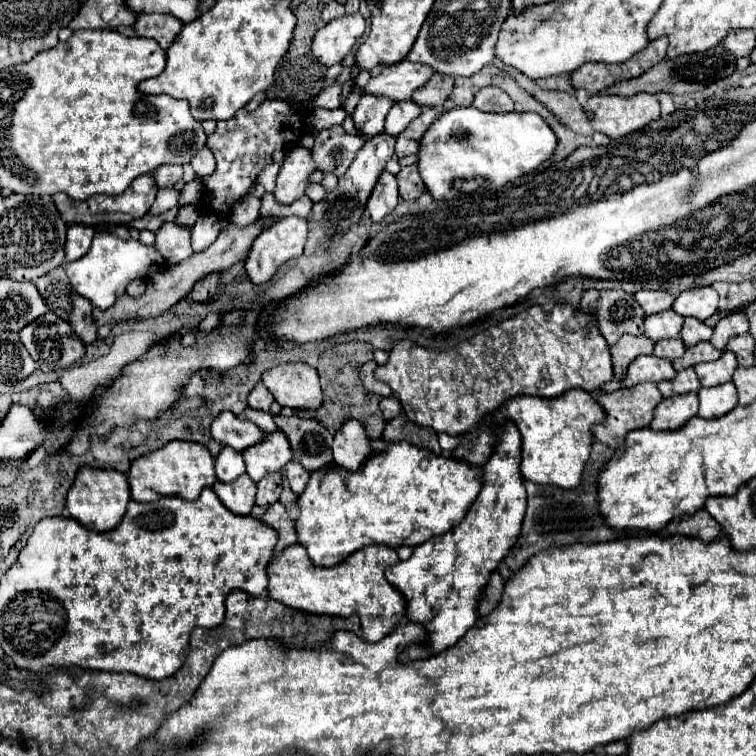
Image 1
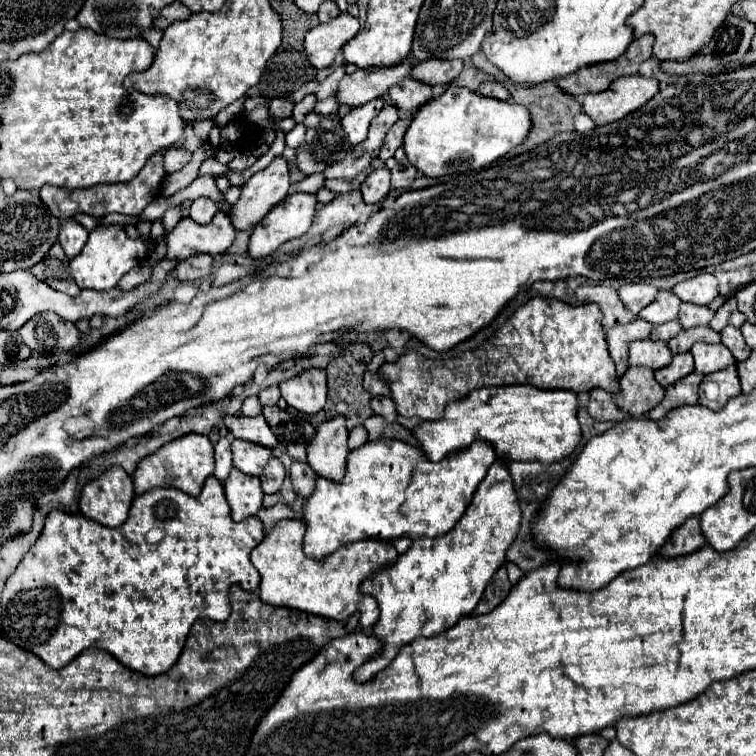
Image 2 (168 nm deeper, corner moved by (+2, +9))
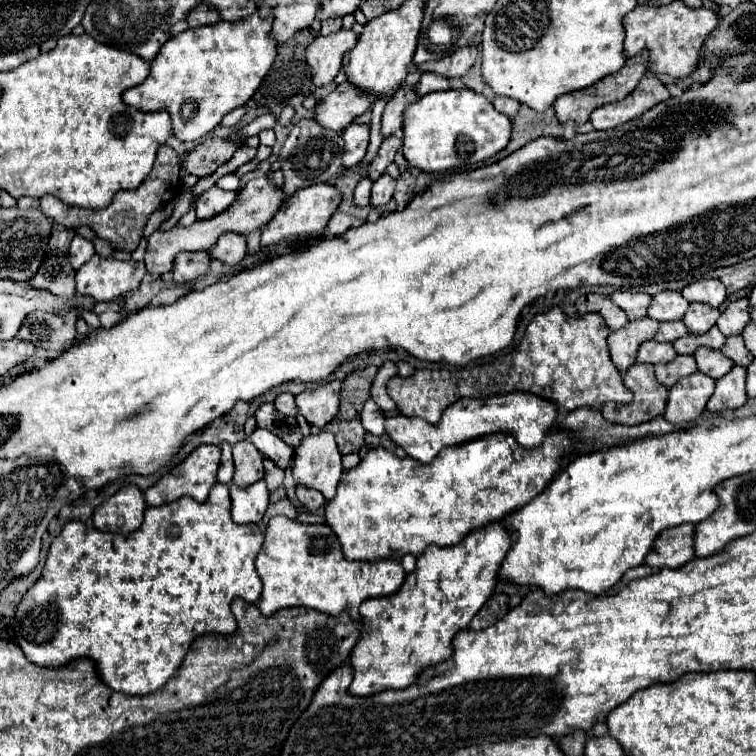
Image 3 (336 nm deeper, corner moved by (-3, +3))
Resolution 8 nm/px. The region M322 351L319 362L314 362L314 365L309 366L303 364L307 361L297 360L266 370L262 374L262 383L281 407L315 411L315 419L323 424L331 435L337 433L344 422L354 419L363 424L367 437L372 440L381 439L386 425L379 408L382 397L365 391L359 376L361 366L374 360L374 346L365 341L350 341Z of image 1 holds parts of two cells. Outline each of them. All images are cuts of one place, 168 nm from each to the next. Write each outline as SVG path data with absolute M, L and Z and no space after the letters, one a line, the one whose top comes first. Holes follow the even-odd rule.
M350 341L322 351L319 362L314 362L320 377L323 395L323 404L315 411L315 419L323 424L331 435L337 433L344 422L354 419L363 424L367 437L372 440L381 439L386 425L379 408L382 397L365 391L359 376L361 366L364 366L365 362L374 360L374 346L365 341Z
M297 360L296 362L283 363L281 365L266 370L262 374L262 383L267 390L273 394L275 401L281 407L293 408L297 410L317 411L323 404L322 386L320 377L317 373L315 365L303 364L305 360Z

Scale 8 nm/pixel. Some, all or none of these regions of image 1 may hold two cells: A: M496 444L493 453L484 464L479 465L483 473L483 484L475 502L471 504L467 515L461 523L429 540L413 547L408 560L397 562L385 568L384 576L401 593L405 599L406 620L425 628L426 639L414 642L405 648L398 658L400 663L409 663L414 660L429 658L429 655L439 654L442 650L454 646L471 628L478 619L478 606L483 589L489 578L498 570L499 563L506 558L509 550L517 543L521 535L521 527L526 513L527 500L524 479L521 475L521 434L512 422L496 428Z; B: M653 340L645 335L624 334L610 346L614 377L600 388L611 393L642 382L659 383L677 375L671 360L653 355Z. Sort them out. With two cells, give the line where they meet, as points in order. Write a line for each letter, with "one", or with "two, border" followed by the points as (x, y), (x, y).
A: one
B: two, border (652, 355), (641, 354), (628, 366), (623, 381), (626, 386)

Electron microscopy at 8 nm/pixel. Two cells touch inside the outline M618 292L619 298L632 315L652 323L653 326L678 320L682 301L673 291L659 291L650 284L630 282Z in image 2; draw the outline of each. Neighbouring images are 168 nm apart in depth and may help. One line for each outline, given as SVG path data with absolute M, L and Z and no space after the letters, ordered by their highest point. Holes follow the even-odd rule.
M628 283L619 289L619 298L627 306L632 315L638 316L639 311L655 301L659 289L643 283Z
M659 291L655 301L641 309L638 317L652 323L652 325L662 325L669 321L678 320L681 300L673 291Z

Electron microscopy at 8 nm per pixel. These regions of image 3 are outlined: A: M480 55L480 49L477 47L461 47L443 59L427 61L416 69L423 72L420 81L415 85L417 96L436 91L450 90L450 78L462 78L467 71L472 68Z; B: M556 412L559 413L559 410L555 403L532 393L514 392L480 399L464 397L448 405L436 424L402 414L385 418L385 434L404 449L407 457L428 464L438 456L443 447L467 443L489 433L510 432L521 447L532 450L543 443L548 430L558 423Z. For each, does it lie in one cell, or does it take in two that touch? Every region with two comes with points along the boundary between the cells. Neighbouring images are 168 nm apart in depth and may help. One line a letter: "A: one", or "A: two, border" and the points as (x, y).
A: two, border (423, 72), (430, 71), (442, 74), (449, 79)
B: one

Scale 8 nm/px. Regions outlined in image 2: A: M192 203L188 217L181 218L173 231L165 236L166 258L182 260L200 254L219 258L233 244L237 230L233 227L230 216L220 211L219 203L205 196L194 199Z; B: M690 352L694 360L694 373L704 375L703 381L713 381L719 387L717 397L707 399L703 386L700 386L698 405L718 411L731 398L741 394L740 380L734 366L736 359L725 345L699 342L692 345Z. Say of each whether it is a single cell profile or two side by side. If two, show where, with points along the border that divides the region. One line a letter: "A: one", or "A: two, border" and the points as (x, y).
A: two, border (219, 211), (206, 224), (198, 224), (188, 217)
B: two, border (733, 365), (730, 364), (704, 376)

